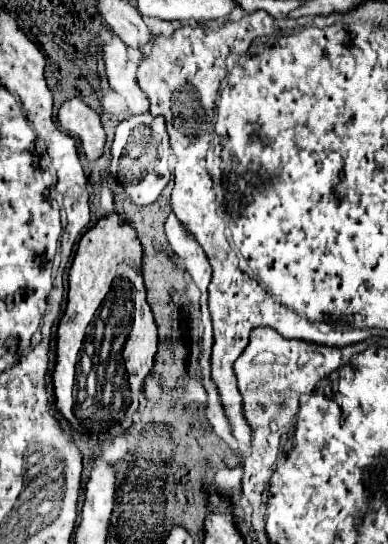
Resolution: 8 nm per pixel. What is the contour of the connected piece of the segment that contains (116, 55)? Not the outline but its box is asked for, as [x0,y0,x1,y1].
[103,39,149,115]

